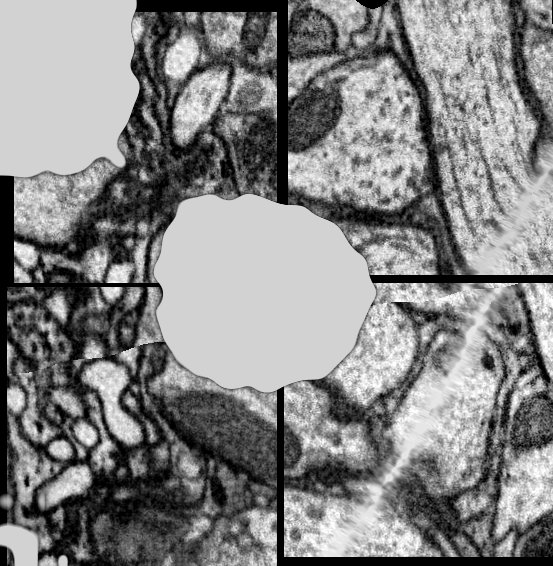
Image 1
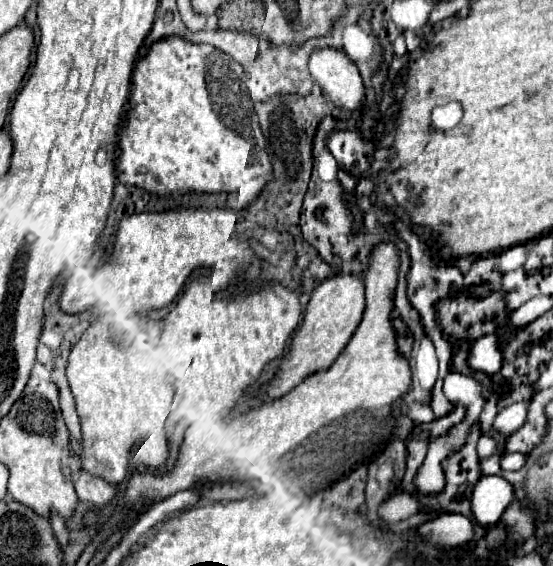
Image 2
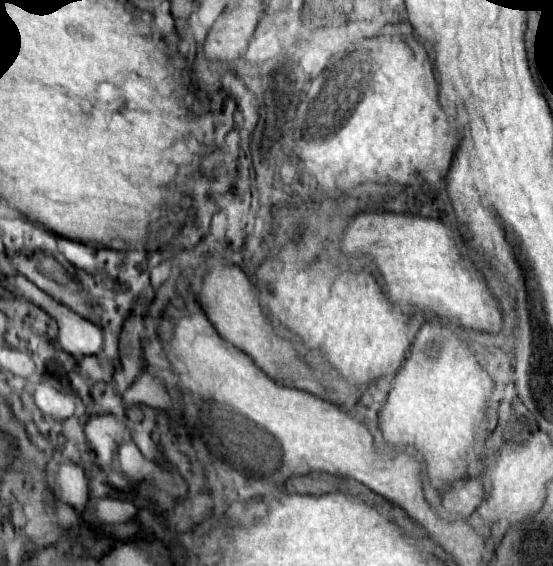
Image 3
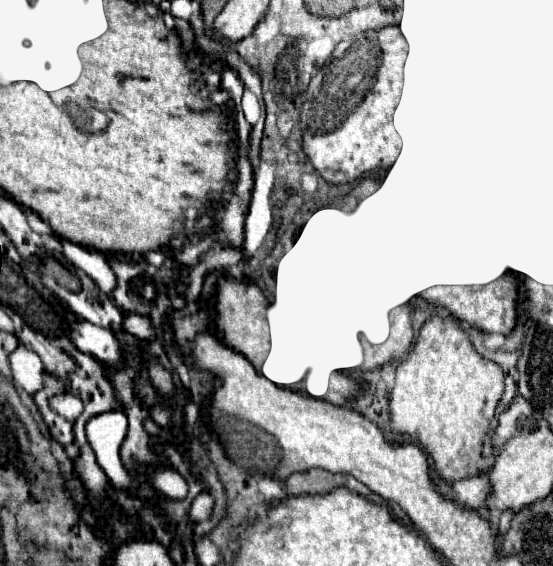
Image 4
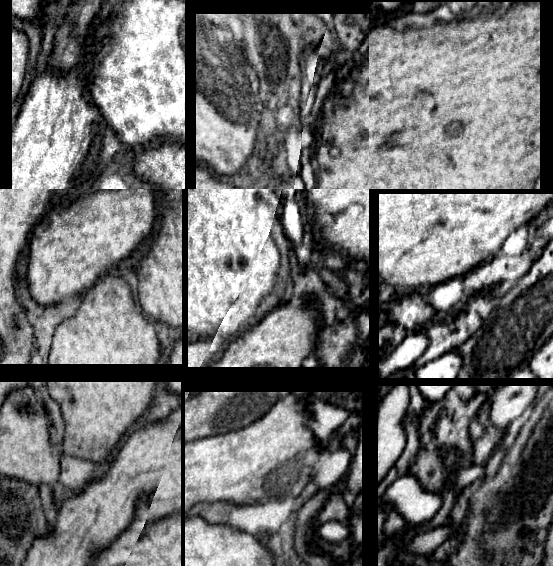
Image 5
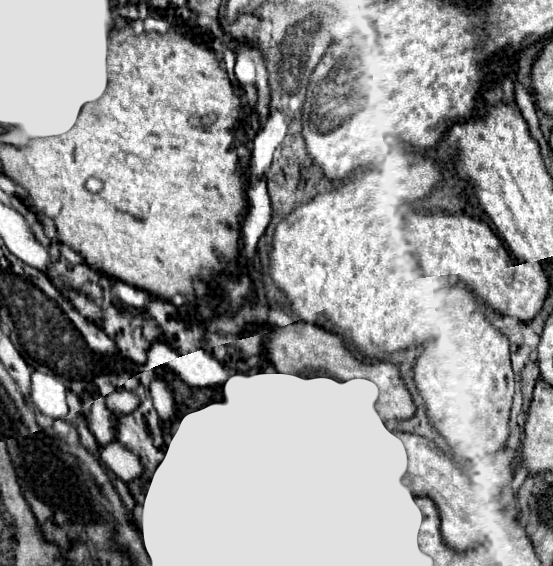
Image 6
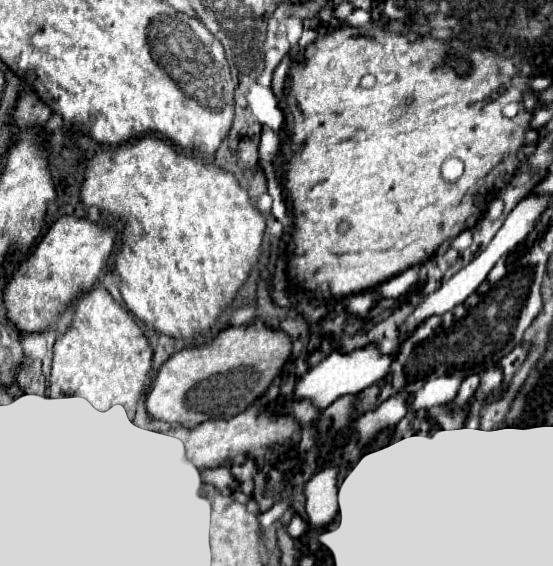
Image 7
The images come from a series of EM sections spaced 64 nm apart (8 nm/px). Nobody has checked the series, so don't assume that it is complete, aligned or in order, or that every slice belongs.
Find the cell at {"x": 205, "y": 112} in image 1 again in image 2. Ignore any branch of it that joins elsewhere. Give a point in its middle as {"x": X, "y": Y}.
{"x": 333, "y": 73}

